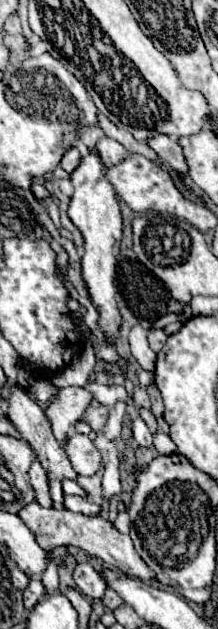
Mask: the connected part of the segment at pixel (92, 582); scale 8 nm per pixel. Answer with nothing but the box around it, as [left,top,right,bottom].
[73,563,107,599]

